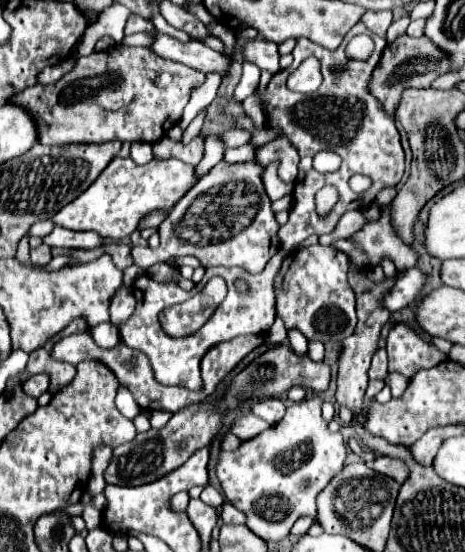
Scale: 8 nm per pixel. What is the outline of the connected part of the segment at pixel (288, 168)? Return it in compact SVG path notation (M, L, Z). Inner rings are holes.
M277 131L275 139L269 141L267 145L257 149L257 163L261 165L277 165L277 175L287 181L293 183L297 177L297 165L299 165L299 155L297 149L291 145L291 141L285 137L285 133Z

